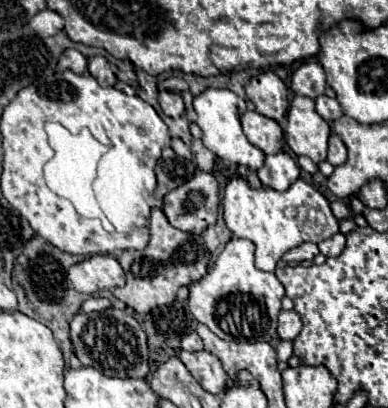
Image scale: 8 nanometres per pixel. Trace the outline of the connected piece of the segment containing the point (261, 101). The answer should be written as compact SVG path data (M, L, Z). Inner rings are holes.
M260 72L246 84L246 96L254 104L256 112L276 122L282 122L288 110L288 88L286 84L272 72Z

